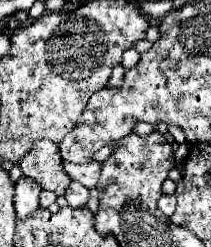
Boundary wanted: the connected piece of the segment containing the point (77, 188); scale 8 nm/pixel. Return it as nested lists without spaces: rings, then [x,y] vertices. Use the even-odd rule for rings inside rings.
[[[73,182],[73,184],[67,188],[65,198],[67,198],[67,202],[69,202],[71,208],[83,208],[83,206],[87,204],[87,200],[89,200],[89,190],[87,190],[85,186]]]

